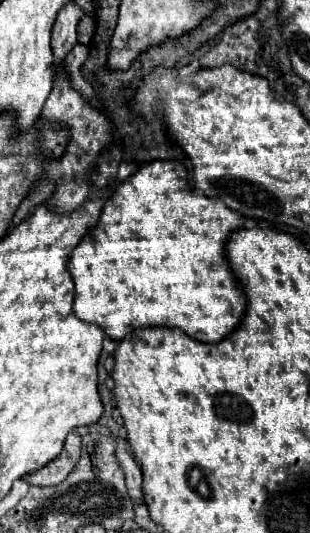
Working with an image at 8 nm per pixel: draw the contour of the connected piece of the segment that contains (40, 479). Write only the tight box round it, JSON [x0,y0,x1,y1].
[25,432,81,486]

